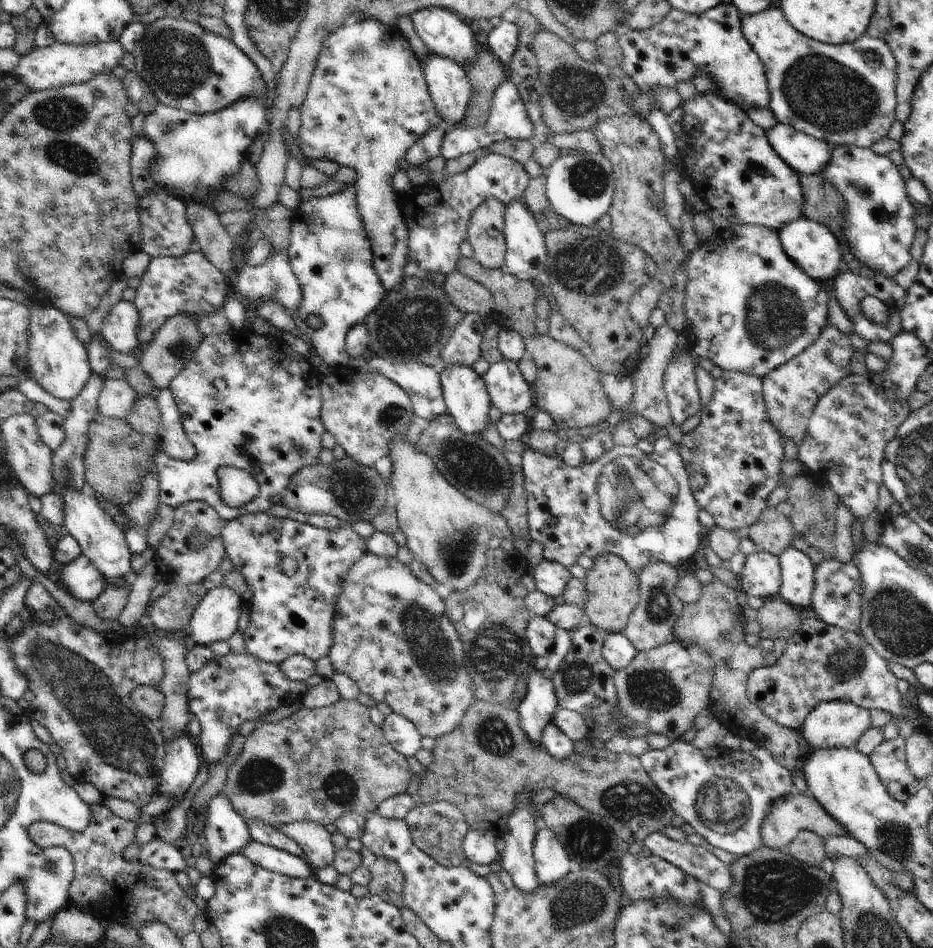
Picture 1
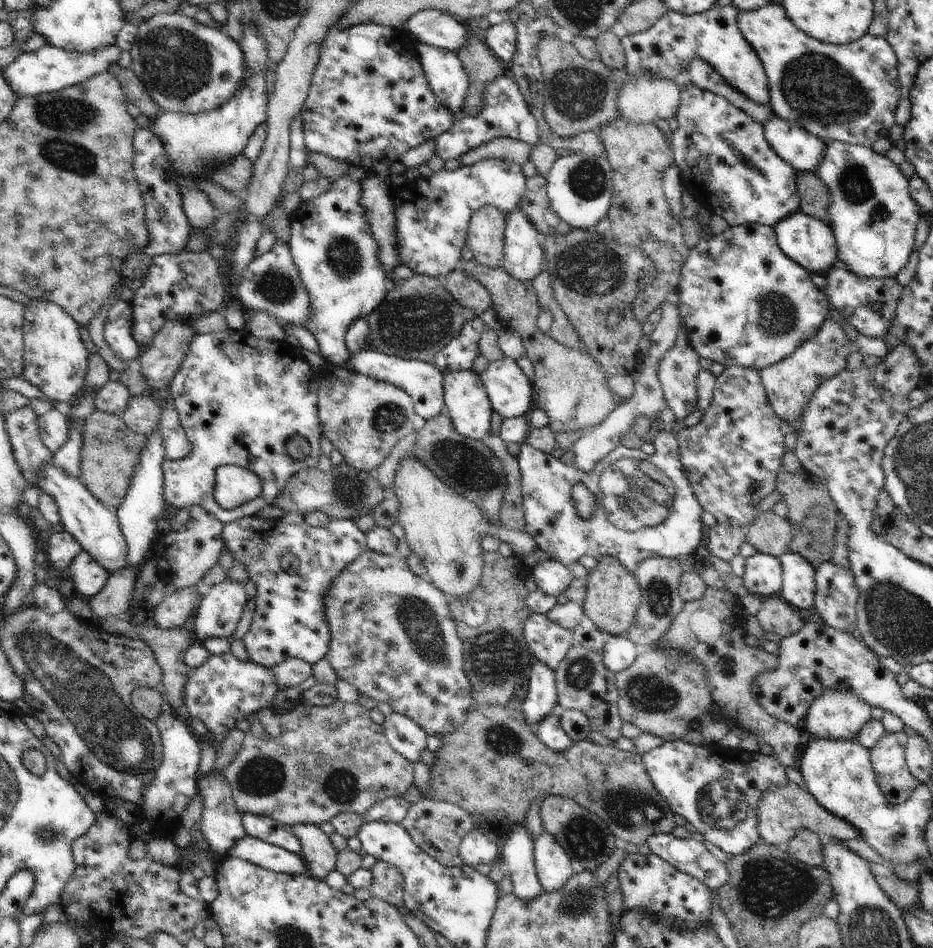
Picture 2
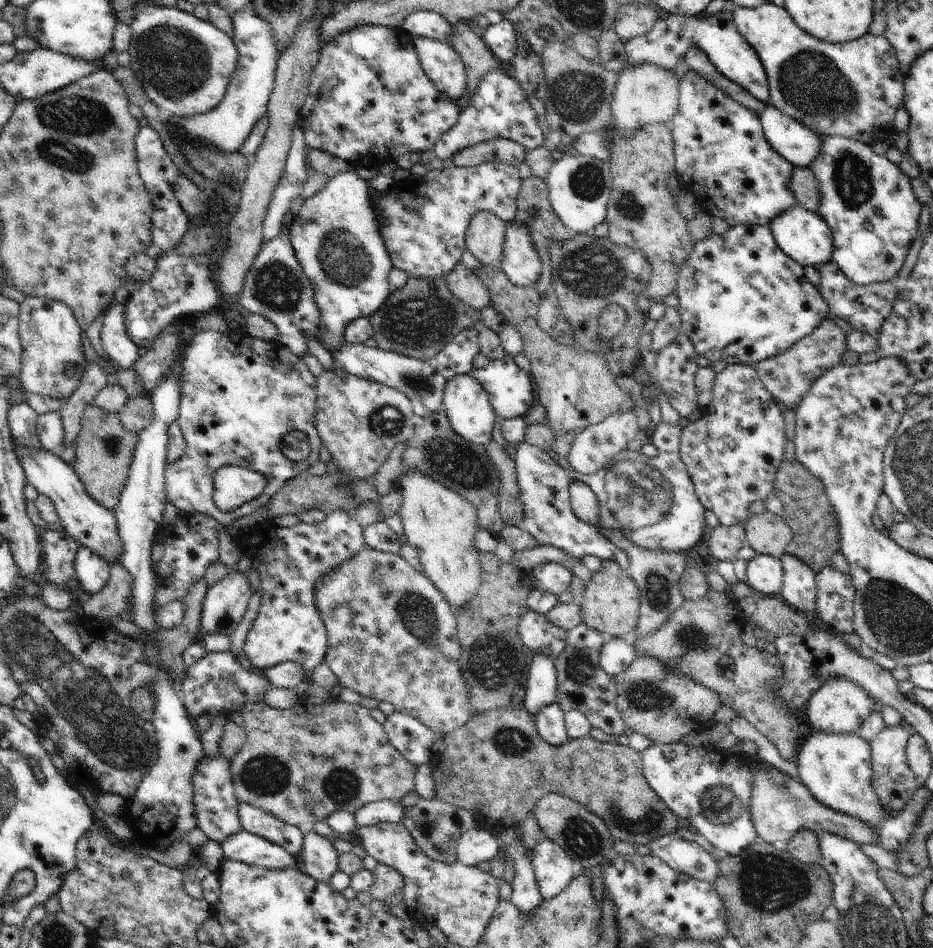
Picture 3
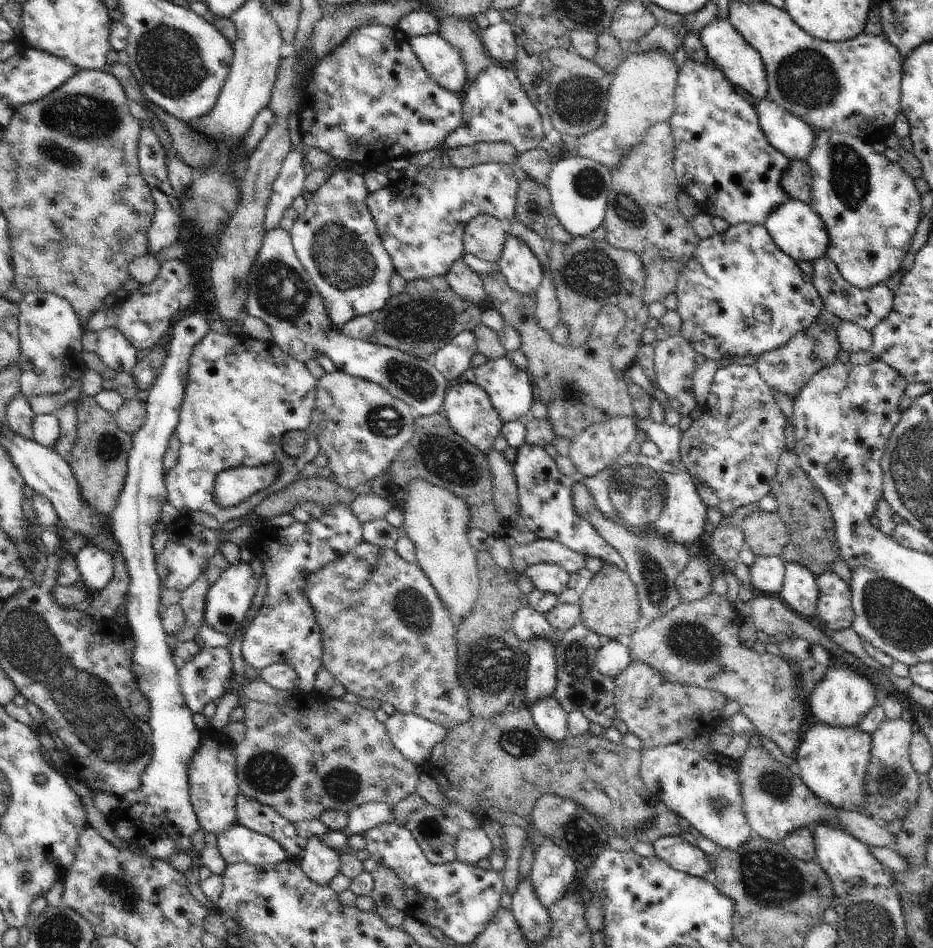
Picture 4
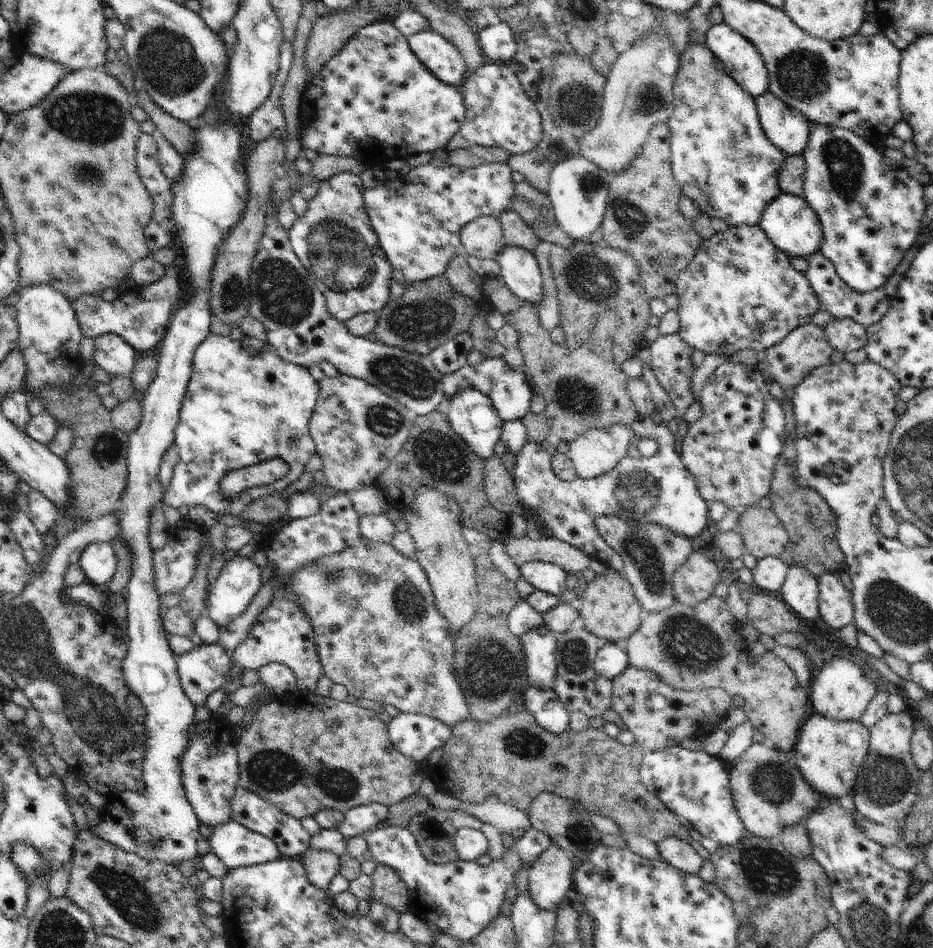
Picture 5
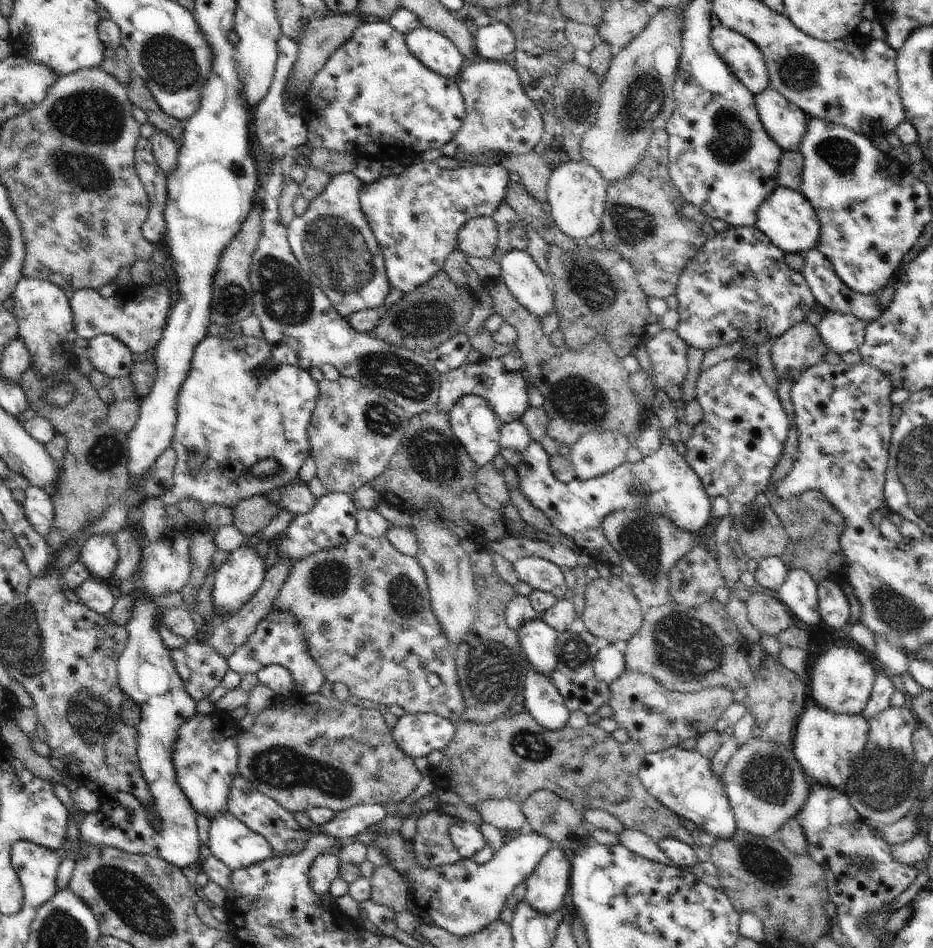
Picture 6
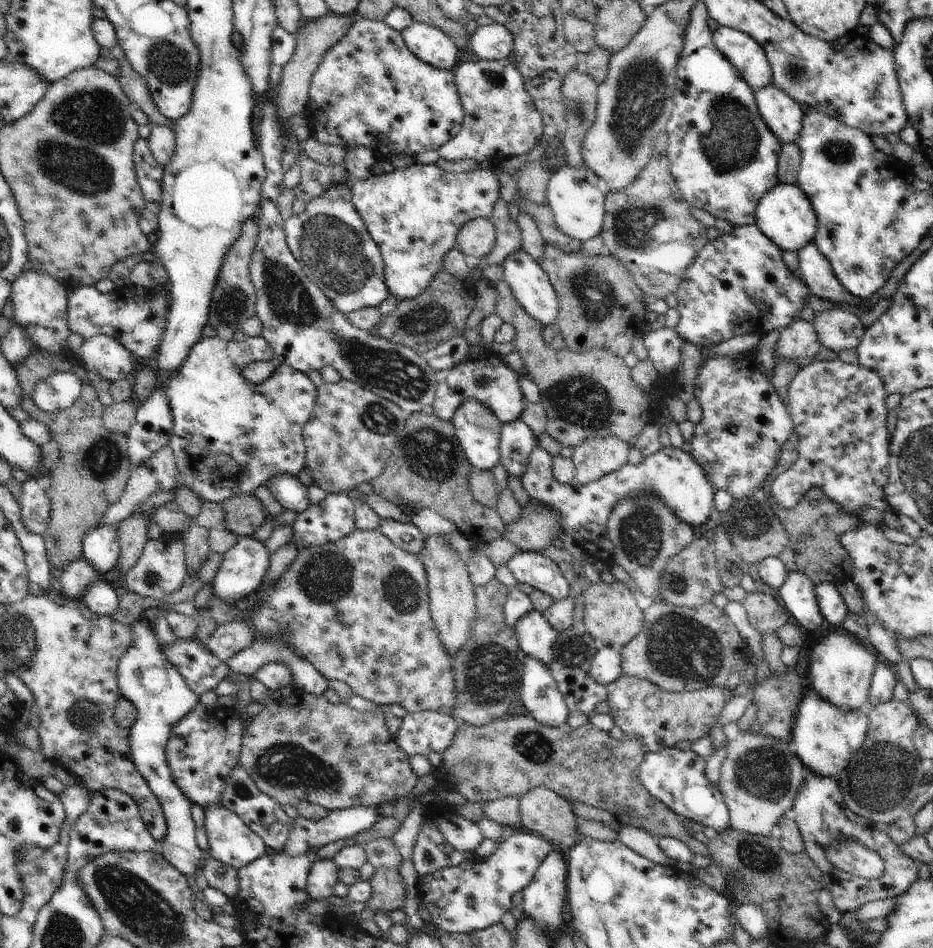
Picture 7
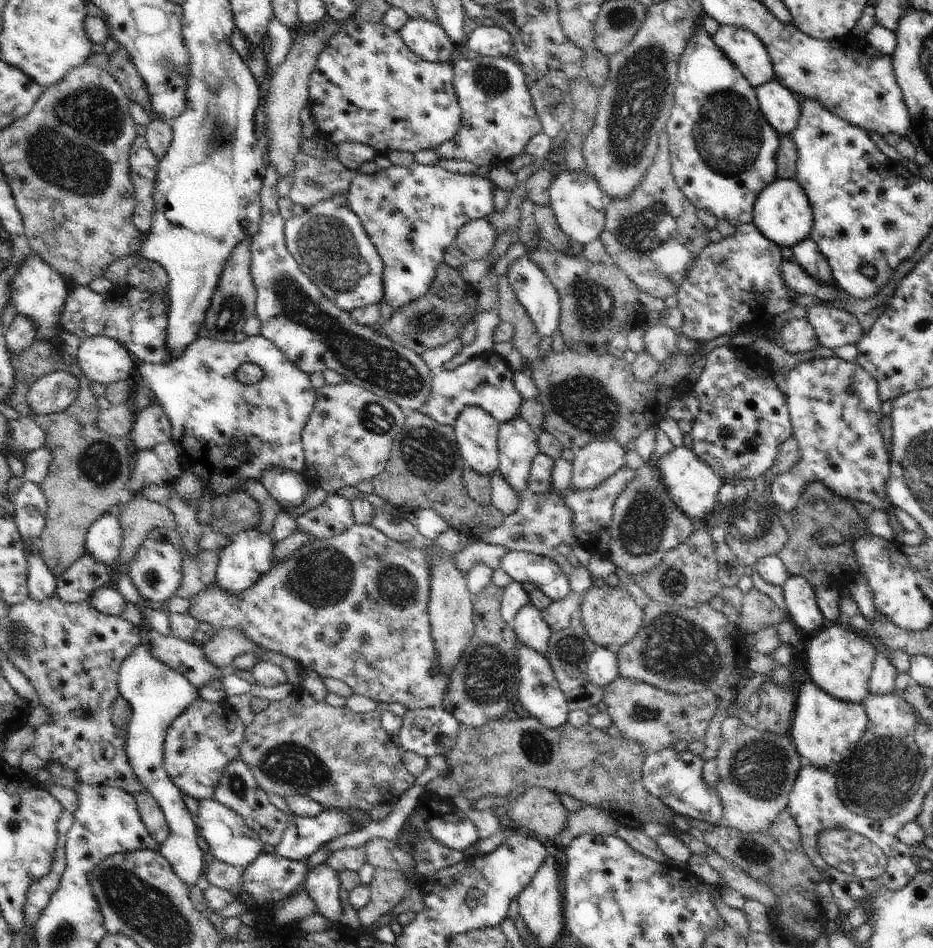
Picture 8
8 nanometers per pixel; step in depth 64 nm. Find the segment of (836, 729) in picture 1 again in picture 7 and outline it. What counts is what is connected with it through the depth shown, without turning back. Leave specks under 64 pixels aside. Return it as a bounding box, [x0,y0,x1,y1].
[806,628,877,709]

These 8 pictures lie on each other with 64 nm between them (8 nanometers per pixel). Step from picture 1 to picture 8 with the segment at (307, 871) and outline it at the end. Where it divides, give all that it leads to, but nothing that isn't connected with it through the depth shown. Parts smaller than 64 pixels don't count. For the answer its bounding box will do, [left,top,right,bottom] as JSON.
[193,799,264,869]

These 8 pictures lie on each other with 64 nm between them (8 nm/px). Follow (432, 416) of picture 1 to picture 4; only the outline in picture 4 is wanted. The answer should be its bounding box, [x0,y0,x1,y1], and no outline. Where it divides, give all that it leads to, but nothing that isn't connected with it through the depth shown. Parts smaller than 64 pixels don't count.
[244,227,449,417]

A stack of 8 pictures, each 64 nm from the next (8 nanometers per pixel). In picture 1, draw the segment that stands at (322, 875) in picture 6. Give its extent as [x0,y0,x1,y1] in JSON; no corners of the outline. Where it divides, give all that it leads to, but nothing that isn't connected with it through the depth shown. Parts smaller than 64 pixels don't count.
[278,821,337,873]

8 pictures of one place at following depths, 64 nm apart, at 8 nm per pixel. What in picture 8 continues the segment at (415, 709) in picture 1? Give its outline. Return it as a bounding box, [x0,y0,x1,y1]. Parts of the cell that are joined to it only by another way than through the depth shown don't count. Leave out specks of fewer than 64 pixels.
[188,523,450,709]

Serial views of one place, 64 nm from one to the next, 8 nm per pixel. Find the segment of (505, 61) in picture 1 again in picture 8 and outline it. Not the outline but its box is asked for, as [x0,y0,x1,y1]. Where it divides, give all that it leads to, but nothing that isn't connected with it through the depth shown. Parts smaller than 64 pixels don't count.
[468,24,513,57]

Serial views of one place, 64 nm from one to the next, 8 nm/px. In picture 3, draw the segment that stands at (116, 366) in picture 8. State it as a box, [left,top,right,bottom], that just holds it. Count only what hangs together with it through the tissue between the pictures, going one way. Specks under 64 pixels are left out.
[102,302,143,368]

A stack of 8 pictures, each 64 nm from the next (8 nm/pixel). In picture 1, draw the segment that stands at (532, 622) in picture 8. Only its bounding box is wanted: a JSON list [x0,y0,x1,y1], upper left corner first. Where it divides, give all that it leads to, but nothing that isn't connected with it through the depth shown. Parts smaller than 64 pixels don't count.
[517,671,558,744]

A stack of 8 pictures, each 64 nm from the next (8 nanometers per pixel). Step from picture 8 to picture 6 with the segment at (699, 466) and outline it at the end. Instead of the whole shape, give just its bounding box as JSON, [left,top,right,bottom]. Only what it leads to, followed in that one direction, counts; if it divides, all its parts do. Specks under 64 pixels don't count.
[516,435,712,567]

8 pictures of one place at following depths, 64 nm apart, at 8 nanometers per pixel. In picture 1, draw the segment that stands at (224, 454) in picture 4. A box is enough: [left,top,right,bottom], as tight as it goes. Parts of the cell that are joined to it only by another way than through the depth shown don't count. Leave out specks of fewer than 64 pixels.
[154,328,326,523]

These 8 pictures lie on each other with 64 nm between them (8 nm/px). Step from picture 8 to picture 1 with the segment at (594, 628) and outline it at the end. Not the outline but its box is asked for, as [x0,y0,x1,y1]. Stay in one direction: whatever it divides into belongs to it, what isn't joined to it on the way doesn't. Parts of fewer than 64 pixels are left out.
[585,555,639,633]

